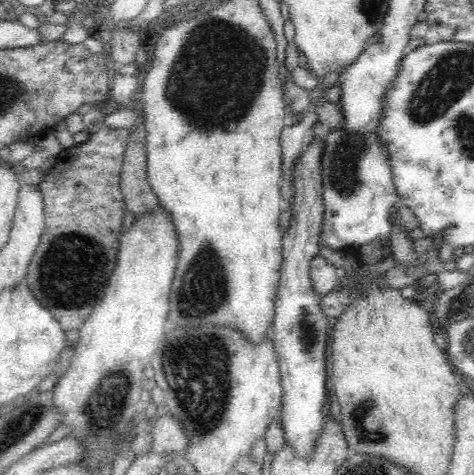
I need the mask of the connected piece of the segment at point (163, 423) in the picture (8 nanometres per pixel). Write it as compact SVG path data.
M165 412L160 413L150 434L152 437L150 452L158 453L159 456L166 453L180 454L188 444L188 437L184 437L180 422Z

